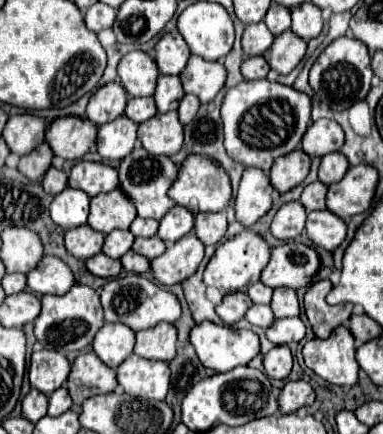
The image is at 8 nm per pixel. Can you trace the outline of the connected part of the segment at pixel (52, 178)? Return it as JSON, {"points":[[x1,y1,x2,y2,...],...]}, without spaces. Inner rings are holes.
{"points":[[51,166,43,178,43,188,55,196,55,194,63,192,65,186,67,186,67,174,63,170,57,170]]}

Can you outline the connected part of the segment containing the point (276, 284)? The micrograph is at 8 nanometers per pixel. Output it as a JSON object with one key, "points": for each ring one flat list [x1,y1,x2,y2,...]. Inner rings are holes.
{"points":[[289,242,273,248,271,260,261,272,261,282,269,288,303,288,317,274,319,254,299,242]]}

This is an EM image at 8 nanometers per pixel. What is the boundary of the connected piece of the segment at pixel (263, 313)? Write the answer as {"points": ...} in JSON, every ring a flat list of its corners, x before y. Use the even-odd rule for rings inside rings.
{"points":[[251,306,251,308,247,310,245,318,247,318,251,324,259,326,259,328,267,328,267,326,271,326,271,322,275,320,273,310,271,310,269,306]]}

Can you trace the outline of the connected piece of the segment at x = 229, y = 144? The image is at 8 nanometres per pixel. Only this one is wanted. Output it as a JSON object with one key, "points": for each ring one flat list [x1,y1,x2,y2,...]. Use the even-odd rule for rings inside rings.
{"points":[[267,78,241,82,225,94,221,106,227,154,243,166,255,166,269,174,275,158,293,152,301,144,311,122,311,106,311,98,293,86,269,82]]}

